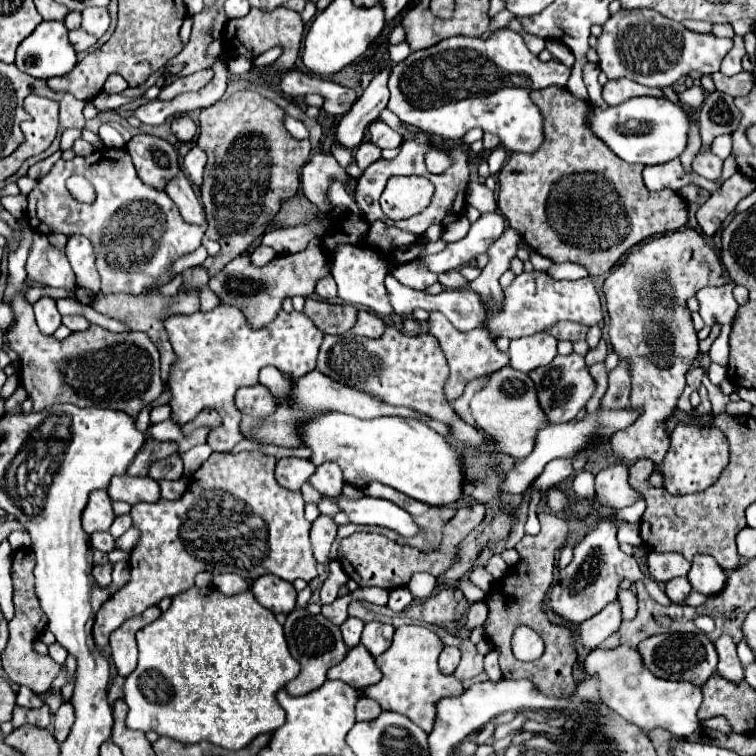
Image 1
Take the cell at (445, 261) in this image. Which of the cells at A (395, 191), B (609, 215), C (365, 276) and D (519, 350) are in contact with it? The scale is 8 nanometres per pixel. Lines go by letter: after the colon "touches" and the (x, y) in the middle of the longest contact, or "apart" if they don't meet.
A: apart
B: touches (503, 216)
C: apart
D: apart

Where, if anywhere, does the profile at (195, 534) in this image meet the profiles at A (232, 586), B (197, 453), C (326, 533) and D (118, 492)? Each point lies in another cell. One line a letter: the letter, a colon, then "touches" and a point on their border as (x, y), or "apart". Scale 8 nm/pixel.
A: touches (232, 573)
B: touches (201, 463)
C: touches (310, 546)
D: touches (146, 502)

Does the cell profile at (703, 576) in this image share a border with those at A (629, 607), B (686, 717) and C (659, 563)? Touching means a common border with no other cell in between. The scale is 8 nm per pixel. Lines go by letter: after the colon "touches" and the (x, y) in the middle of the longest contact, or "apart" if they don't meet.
A: apart
B: apart
C: touches (689, 569)

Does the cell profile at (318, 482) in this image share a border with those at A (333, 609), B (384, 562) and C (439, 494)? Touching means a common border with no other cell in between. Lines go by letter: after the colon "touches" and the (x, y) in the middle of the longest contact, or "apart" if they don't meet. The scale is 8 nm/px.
A: apart
B: apart
C: touches (337, 464)

